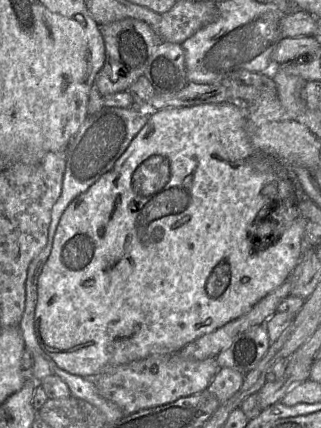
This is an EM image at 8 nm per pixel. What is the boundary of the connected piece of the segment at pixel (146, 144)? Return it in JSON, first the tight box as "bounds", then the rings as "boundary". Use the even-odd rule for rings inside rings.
{"bounds":[34,103,305,378],"boundary":[[[219,103],[153,111],[113,168],[65,209],[54,235],[51,253],[38,278],[34,316],[39,345],[59,368],[70,374],[94,378],[108,368],[153,355],[177,353],[195,339],[250,311],[263,297],[280,287],[292,273],[303,255],[305,219],[299,214],[292,224],[288,224],[286,217],[286,230],[281,233],[270,232],[271,227],[263,222],[266,213],[264,200],[268,199],[265,184],[285,179],[295,185],[292,167],[280,164],[252,145],[247,133],[247,111],[244,106],[245,104],[238,103]]]}

